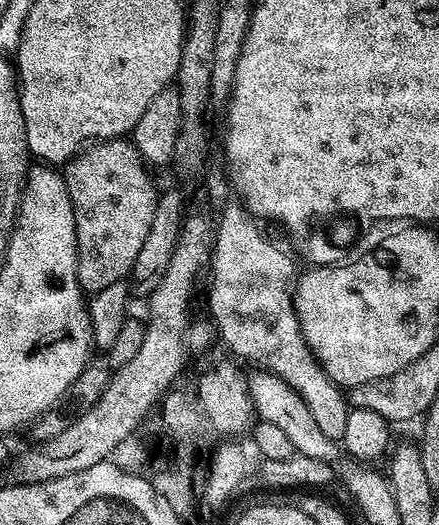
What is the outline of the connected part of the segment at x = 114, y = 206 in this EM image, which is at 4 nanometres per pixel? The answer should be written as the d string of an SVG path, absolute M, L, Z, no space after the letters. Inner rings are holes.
M126 138L96 142L66 164L65 178L77 225L77 277L84 292L100 291L105 285L113 285L113 281L127 279L132 274L137 253L141 253L141 245L145 245L145 236L149 234L157 198L157 186L149 172L134 143Z

